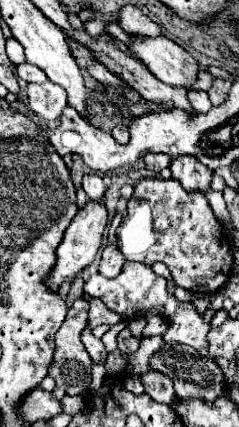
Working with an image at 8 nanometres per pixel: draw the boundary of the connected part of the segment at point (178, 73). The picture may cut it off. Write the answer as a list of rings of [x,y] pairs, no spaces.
[[[131,37],[129,49],[147,65],[147,69],[171,87],[193,89],[201,65],[175,41],[159,37]]]

